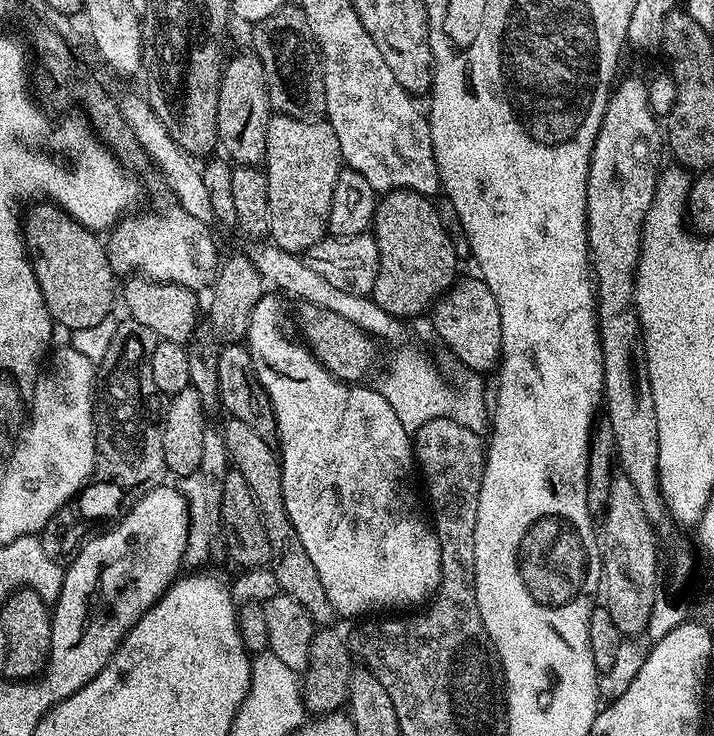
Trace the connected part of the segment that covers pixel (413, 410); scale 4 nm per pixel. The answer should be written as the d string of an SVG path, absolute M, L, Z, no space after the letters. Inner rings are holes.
M401 347L396 357L388 364L388 372L380 376L378 390L390 406L394 406L394 414L409 430L417 430L431 419L448 417L465 424L470 430L483 433L486 428L486 412L484 416L484 396L476 388L468 388L464 395L450 388L440 377L440 372L420 352L411 352L411 347Z

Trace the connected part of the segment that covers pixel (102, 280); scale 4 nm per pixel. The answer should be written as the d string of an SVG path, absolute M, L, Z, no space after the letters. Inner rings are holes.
M40 208L37 212L27 213L22 224L22 231L28 249L28 259L32 262L34 278L42 290L46 310L53 321L72 328L73 331L85 330L86 327L98 326L113 314L112 303L118 300L118 277L108 261L105 241L91 228L84 228L79 220L69 216L63 208Z

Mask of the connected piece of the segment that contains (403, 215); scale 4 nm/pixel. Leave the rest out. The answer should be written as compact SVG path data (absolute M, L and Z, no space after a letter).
M405 188L383 193L372 215L370 232L376 238L380 263L370 296L382 310L401 318L425 315L456 283L458 255L429 197Z

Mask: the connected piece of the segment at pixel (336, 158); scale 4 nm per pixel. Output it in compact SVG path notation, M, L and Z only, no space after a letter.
M273 115L268 121L262 169L268 178L269 233L275 245L297 254L307 253L328 232L334 182L342 170L338 134L323 119L299 120Z

